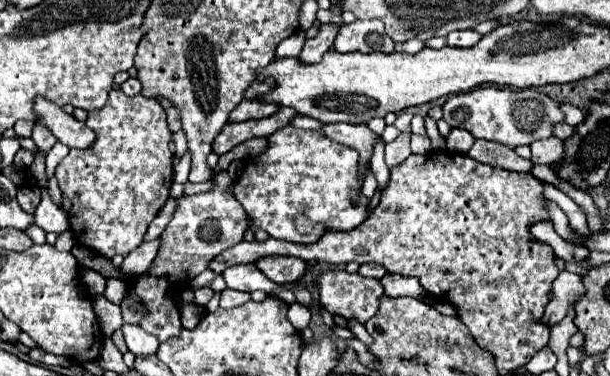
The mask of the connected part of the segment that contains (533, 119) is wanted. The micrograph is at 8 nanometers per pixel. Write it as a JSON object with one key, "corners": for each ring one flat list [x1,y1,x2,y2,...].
{"corners":[[480,86,476,90,450,96,442,106,442,118,452,128,464,128,472,132,474,138,502,142,512,148,518,144,530,144,536,138,552,136,552,126,564,120,558,102,534,88,512,90,494,86]]}

